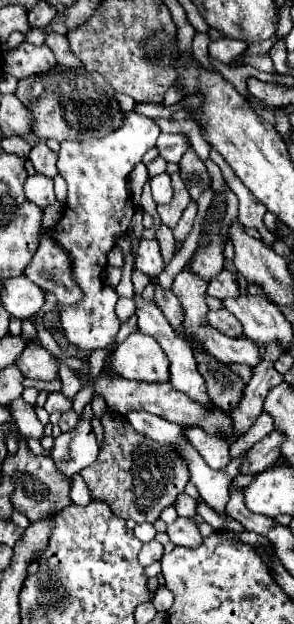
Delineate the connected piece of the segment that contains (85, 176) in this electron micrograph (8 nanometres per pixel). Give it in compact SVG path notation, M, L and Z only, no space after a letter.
M130 112L118 132L112 132L106 138L92 138L90 142L62 142L58 152L58 172L68 182L68 204L60 222L50 230L42 230L42 234L54 238L70 254L74 278L84 290L82 302L60 306L60 320L66 338L80 350L112 348L120 330L120 320L116 316L118 296L104 278L106 252L114 246L118 236L126 234L136 212L128 192L128 174L142 156L154 148L158 134L160 128L154 120Z

